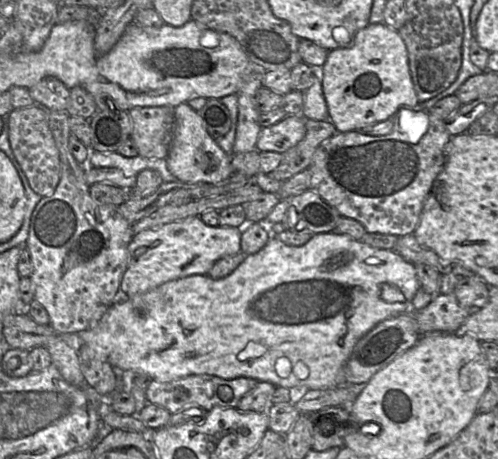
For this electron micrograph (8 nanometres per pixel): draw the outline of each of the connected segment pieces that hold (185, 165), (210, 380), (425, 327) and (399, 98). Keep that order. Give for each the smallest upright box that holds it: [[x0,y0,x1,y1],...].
[[166,103,232,183],[145,375,257,414],[414,293,473,334],[322,23,418,132]]

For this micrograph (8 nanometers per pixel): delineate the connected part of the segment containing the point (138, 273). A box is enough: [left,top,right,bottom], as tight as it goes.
[120,216,241,298]

